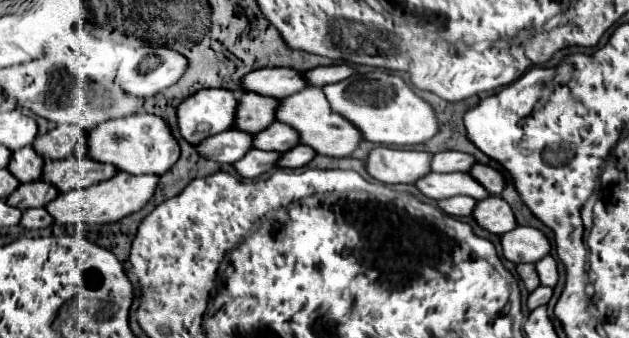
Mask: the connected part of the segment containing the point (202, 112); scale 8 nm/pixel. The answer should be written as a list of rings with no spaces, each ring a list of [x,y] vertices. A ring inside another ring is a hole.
[[[202,89],[178,107],[180,133],[192,145],[228,131],[236,123],[238,99],[230,89]]]

